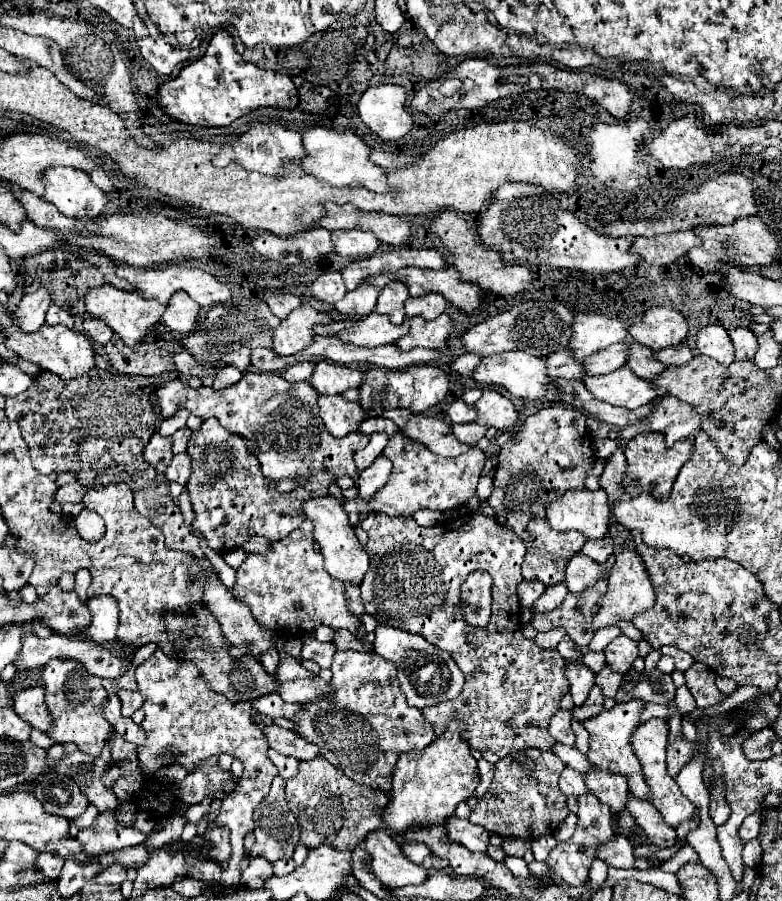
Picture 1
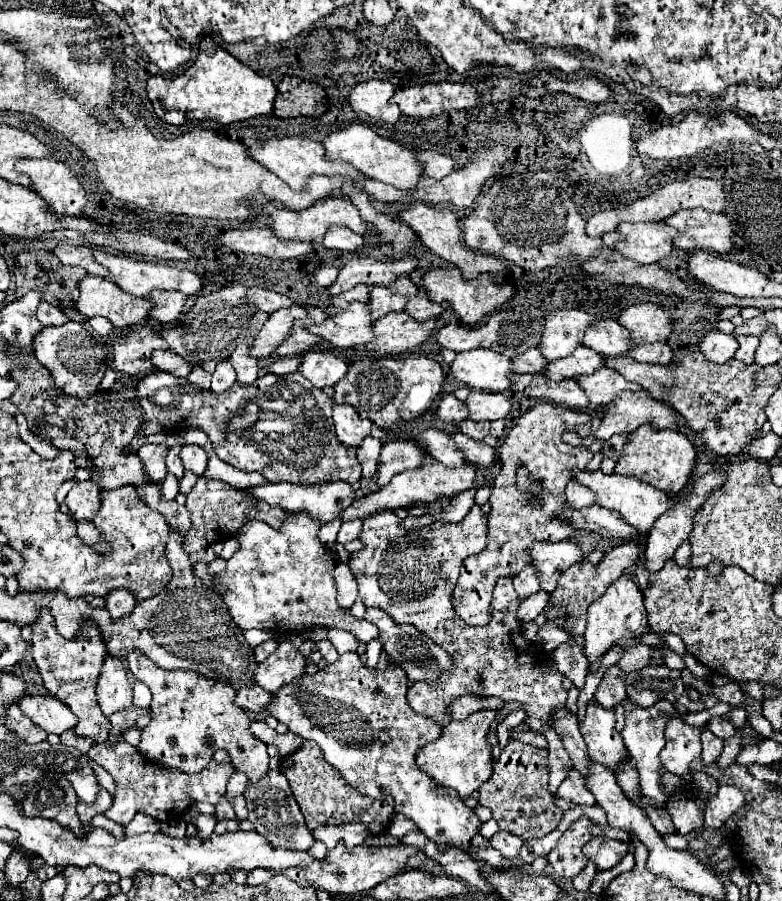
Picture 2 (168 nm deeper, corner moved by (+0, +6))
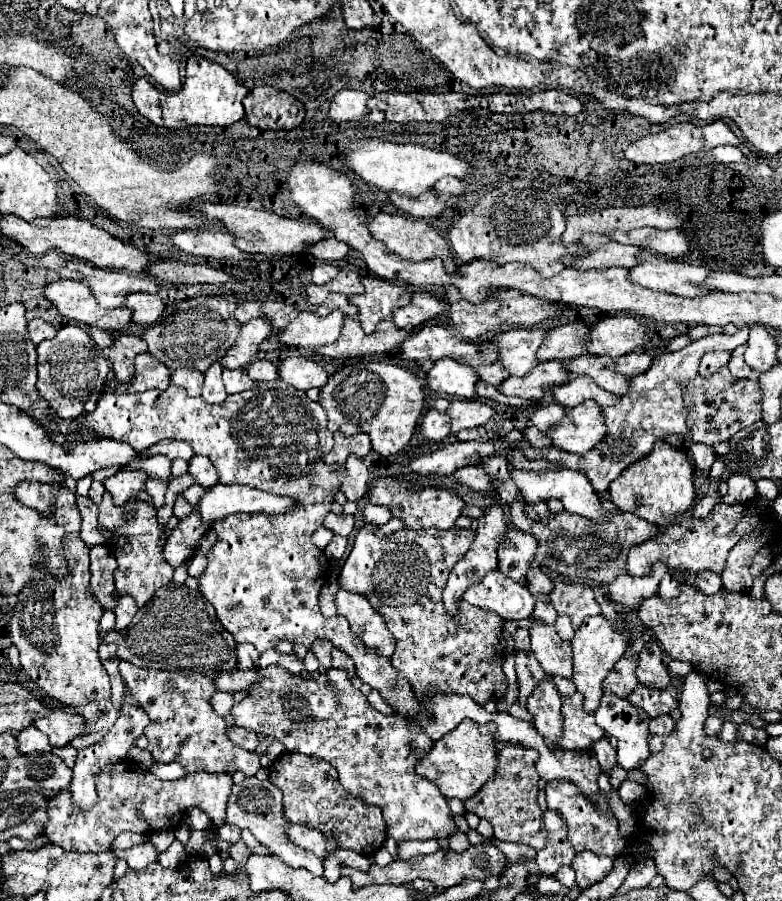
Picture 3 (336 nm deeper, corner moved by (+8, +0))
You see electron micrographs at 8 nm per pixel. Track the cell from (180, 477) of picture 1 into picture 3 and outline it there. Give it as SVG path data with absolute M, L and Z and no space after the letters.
M194 456L190 460L188 472L196 478L196 482L204 488L212 488L214 484L218 484L218 472L212 466L212 462L206 456Z

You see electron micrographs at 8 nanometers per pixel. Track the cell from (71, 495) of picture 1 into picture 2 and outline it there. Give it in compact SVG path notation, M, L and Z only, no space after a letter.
M78 482L68 494L66 494L66 506L70 508L70 516L74 520L92 520L100 508L100 488L92 482Z

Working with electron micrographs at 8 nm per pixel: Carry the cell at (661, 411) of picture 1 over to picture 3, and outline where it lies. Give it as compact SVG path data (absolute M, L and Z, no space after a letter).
M594 400L568 408L560 424L552 426L546 434L550 436L552 446L582 456L606 436L602 408Z

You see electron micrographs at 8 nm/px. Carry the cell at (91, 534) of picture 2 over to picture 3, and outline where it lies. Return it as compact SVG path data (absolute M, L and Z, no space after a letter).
M108 546L90 548L90 572L92 572L90 592L104 610L114 610L114 604L118 602L114 588L116 566L118 566L116 558Z

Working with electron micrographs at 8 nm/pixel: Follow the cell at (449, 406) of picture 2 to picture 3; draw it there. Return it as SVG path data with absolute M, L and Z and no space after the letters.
M430 410L420 424L420 432L424 438L432 442L442 442L450 434L450 416L446 412Z

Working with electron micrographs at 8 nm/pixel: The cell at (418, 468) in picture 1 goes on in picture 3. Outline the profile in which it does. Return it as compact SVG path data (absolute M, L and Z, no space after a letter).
M330 512L330 514L324 518L324 528L332 530L332 532L338 534L338 536L350 536L350 534L352 534L352 524L354 524L354 518L348 516L348 514L338 516L338 514Z

